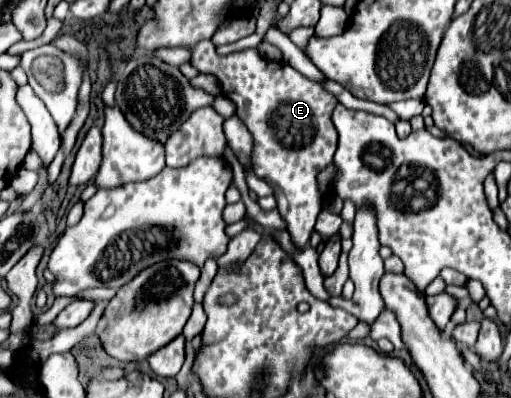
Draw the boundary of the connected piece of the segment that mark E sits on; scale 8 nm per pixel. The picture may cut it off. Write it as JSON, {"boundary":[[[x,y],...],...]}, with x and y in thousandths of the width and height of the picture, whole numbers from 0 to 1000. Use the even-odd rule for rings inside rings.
{"boundary":[[[391,103],[376,123],[372,163],[419,188],[431,204],[434,234],[462,259],[462,289],[497,344],[497,435],[532,465],[544,530],[564,560],[571,606],[583,621],[599,621],[630,530],[622,435],[650,410],[661,359],[661,334],[646,304],[658,244],[564,158],[513,143],[505,123],[427,138],[415,103]]]}

